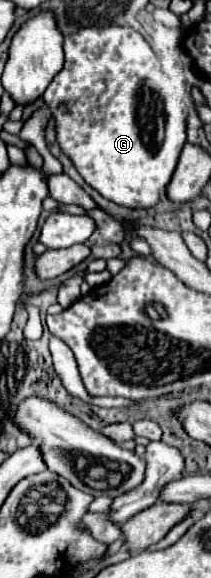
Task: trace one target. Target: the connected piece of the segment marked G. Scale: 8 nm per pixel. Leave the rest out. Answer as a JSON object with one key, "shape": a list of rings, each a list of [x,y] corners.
{"shape":[[[80,28],[76,34],[64,38],[62,48],[64,68],[42,94],[42,100],[50,108],[62,108],[68,102],[68,108],[62,110],[64,114],[54,114],[56,140],[62,152],[72,160],[80,176],[104,198],[128,208],[152,208],[162,200],[164,188],[176,170],[182,146],[186,144],[184,90],[172,84],[160,70],[154,50],[144,36],[132,28]]]}

